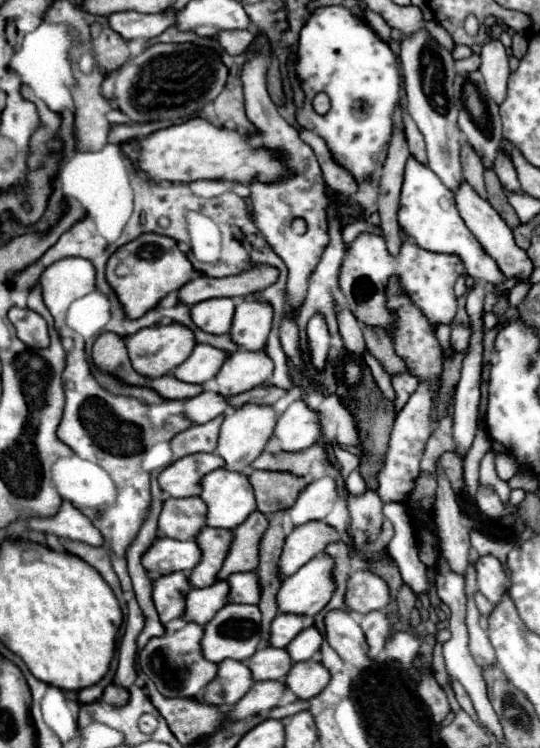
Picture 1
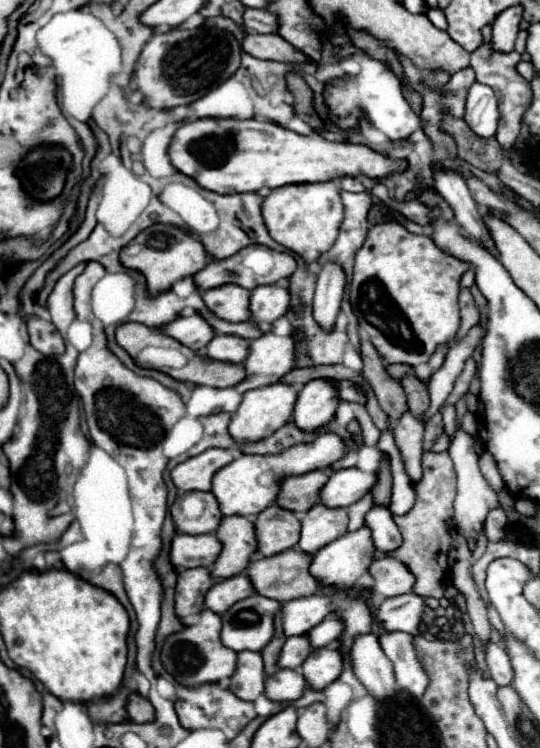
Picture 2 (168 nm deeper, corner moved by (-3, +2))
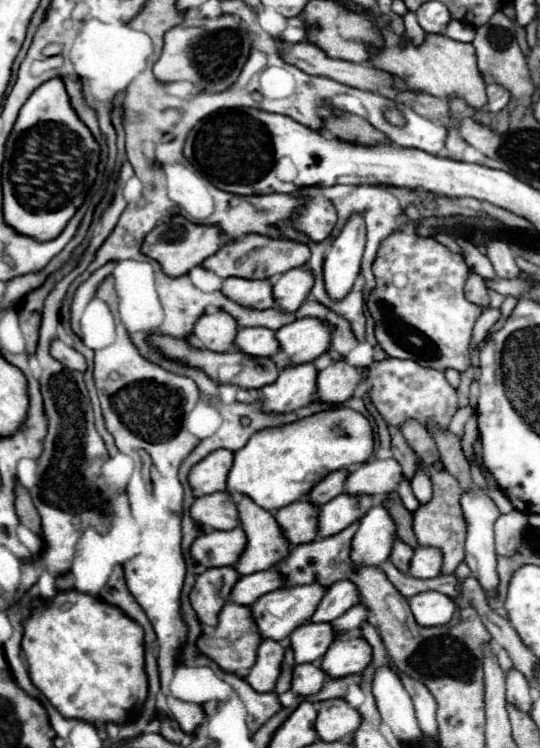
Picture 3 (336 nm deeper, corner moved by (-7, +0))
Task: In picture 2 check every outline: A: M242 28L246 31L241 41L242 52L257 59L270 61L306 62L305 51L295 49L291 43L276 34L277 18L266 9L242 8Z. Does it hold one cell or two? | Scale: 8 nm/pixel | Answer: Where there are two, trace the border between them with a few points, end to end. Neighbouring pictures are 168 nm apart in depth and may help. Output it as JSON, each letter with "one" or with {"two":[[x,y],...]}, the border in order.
{"A":{"two":[[246,32],[250,30],[261,33],[275,32]]}}

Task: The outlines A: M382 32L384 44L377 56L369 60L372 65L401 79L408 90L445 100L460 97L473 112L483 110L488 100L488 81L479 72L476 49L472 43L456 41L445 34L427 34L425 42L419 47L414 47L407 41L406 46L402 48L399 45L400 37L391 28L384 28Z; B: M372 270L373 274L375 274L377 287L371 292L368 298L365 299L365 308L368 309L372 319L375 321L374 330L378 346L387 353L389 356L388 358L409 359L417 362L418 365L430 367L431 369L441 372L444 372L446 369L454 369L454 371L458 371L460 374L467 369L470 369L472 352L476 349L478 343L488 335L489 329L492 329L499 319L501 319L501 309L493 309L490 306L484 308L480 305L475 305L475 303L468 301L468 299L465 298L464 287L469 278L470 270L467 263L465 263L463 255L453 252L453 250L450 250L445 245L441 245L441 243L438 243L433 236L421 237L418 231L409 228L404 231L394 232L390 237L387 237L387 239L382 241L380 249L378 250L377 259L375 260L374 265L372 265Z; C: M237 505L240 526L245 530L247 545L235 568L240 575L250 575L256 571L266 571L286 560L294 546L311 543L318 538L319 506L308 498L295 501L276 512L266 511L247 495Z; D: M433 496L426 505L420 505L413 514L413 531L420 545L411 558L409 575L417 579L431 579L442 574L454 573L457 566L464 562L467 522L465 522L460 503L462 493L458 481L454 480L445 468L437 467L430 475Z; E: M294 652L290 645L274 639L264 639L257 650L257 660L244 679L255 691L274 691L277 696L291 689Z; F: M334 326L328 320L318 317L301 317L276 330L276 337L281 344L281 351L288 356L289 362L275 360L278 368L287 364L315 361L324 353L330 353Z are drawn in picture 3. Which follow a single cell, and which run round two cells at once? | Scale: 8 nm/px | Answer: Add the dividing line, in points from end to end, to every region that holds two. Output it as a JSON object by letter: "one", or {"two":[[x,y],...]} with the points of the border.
{"A":"one","B":{"two":[[484,308],[472,328],[469,346],[471,352]]},"C":{"two":[[274,512],[274,519],[282,533],[294,545]]},"D":{"two":[[420,546],[436,546],[440,550],[442,553],[442,573]]},"E":{"two":[[286,645],[280,668],[274,690]]},"F":"one"}

